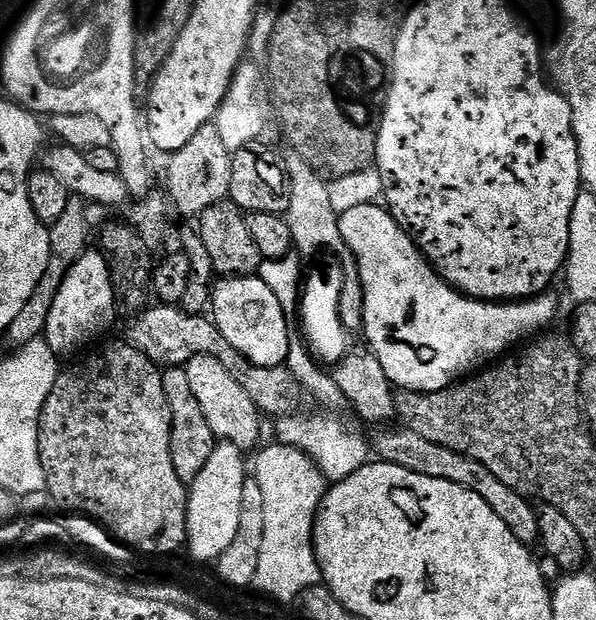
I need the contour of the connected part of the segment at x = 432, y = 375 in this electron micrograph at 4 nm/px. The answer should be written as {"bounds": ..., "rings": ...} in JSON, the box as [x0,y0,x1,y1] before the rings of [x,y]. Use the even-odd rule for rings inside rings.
{"bounds":[339,203,556,392],"rings":[[[379,203],[355,206],[340,214],[339,218],[342,238],[356,259],[356,275],[364,295],[362,333],[368,339],[367,347],[376,355],[378,362],[382,362],[386,378],[397,389],[405,392],[437,392],[448,388],[483,369],[489,362],[503,357],[521,342],[540,334],[535,332],[542,331],[556,316],[556,300],[552,294],[537,294],[515,302],[497,302],[476,300],[472,296],[465,296],[457,288],[451,288],[425,260],[402,226],[398,226],[387,207]]]}

